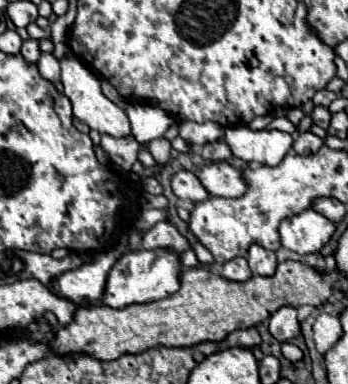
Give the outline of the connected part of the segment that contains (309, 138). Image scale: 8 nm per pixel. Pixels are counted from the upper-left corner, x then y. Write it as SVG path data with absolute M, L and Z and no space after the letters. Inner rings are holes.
M307 131L307 133L301 133L301 135L295 139L293 149L295 149L299 155L307 155L307 153L317 153L321 145L323 145L323 139L317 137L315 133Z

